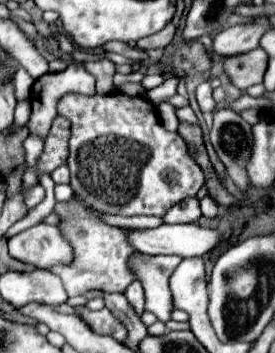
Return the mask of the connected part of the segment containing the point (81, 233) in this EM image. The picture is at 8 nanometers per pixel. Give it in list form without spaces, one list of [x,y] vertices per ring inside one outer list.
[[[73,197],[67,203],[57,201],[53,213],[59,215],[59,231],[73,247],[73,261],[69,265],[53,265],[49,267],[51,273],[55,273],[67,291],[68,297],[80,294],[80,287],[88,287],[92,290],[101,290],[105,293],[123,293],[125,287],[137,279],[137,275],[127,265],[129,259],[137,253],[137,249],[127,241],[129,229],[113,227],[99,219],[99,213],[85,205],[83,199]]]

